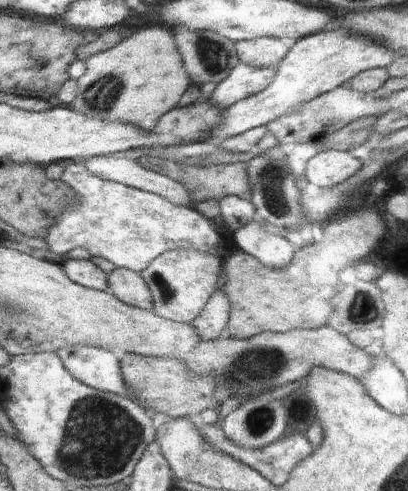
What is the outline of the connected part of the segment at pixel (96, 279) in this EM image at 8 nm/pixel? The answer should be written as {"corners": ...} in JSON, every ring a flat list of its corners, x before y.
{"corners":[[66,258,61,266,74,283,93,290,108,291,107,271,99,268,92,259]]}

